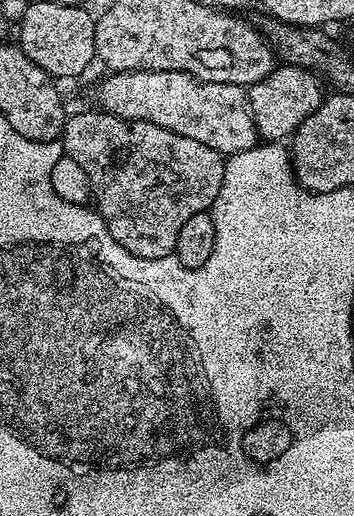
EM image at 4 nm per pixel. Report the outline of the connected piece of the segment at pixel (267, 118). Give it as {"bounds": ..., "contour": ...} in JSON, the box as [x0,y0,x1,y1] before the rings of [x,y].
{"bounds":[245,64,325,139],"contour":[[[283,64],[272,70],[268,78],[252,84],[246,91],[245,101],[255,118],[260,139],[286,139],[294,135],[303,121],[323,103],[325,91],[319,87],[318,81],[320,79],[310,69]]]}

